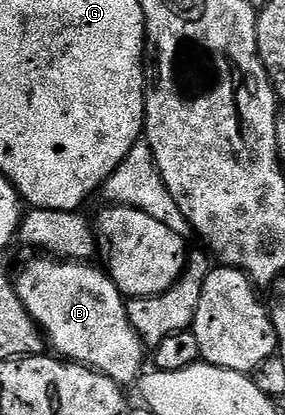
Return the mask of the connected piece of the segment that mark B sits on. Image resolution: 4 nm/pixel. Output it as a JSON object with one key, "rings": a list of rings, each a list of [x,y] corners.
{"rings":[[[57,257],[30,259],[18,271],[16,286],[24,309],[42,330],[45,342],[55,347],[63,360],[80,363],[127,385],[143,374],[144,344],[126,316],[124,296],[101,266]]]}

